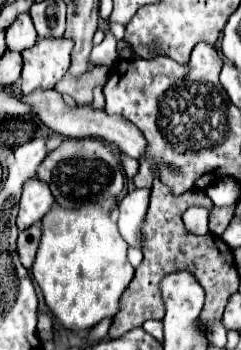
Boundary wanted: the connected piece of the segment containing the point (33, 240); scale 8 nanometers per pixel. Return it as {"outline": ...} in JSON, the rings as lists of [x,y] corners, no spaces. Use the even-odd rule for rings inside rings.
{"outline":[[[34,224],[32,228],[26,228],[24,232],[20,232],[18,236],[18,256],[24,268],[32,268],[34,258],[36,258],[36,250],[40,244],[40,236],[42,236],[42,226]]]}

